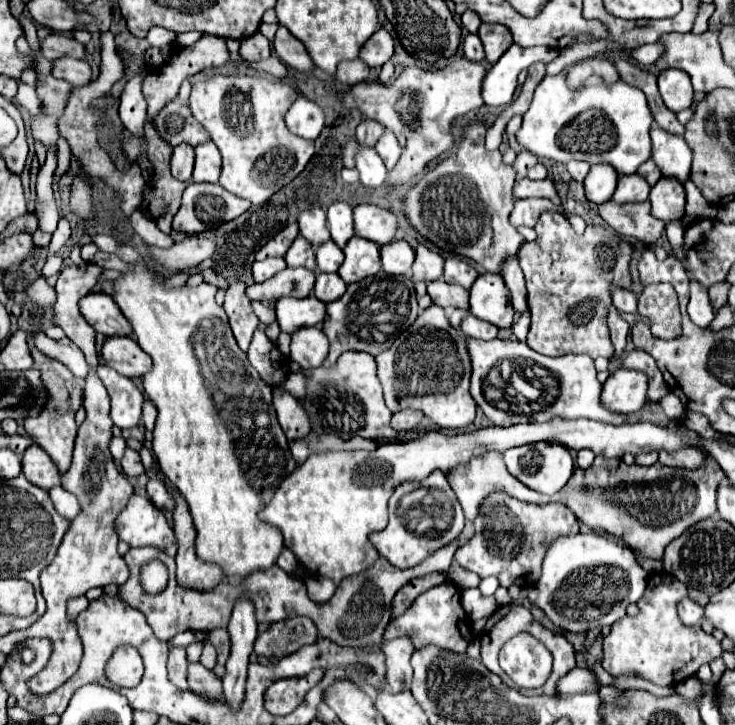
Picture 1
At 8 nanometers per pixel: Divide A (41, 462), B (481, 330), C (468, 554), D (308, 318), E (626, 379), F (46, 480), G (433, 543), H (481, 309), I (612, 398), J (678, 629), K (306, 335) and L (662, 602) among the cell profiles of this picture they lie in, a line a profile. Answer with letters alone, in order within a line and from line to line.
A F
B
C
D
E I
G
H
J L
K

